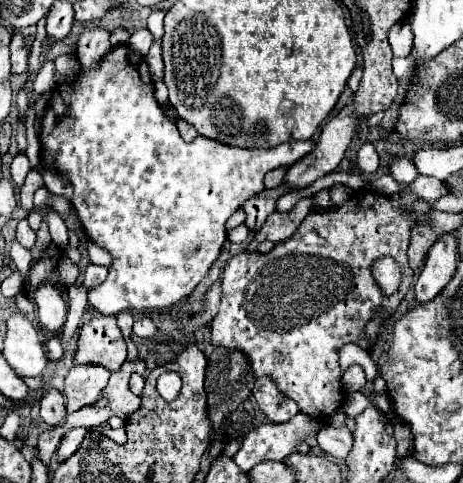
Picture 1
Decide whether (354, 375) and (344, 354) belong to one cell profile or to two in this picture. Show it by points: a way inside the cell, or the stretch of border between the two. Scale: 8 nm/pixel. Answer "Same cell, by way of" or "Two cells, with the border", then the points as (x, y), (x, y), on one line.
Two cells, with the border (346, 369), (348, 369), (350, 365), (361, 365), (364, 368), (365, 374), (367, 374), (368, 384)

